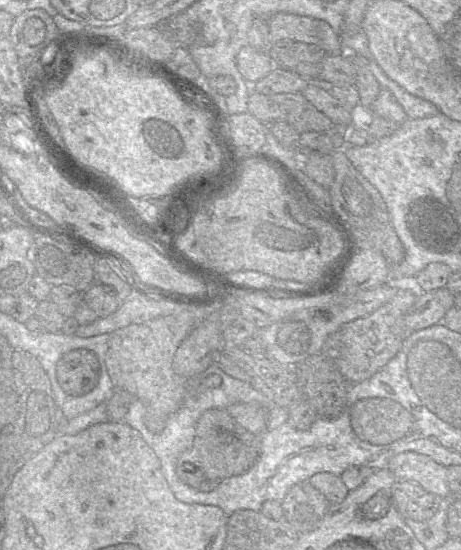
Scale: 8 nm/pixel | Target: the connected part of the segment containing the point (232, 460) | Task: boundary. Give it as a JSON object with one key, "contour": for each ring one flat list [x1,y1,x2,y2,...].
{"contour":[[209,409,198,419,193,443,178,457,175,473,184,484,209,492,224,479,248,471,258,460,260,453,260,436,237,423,227,409]]}

